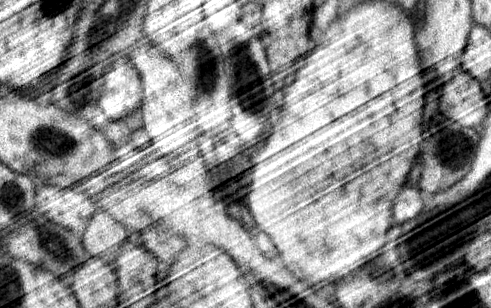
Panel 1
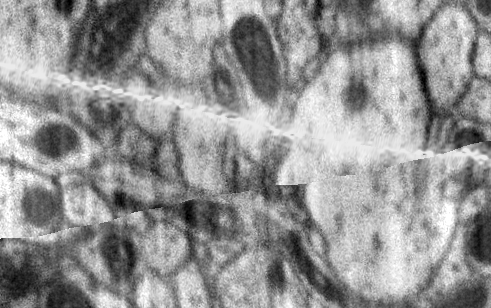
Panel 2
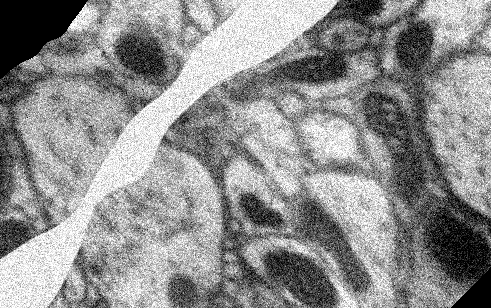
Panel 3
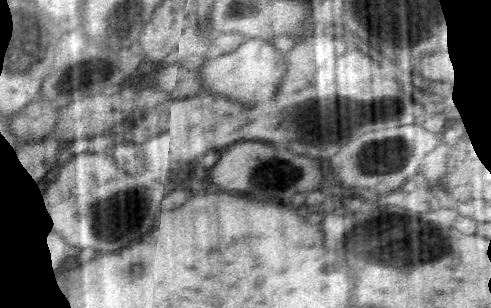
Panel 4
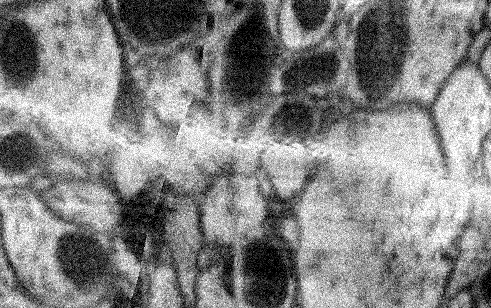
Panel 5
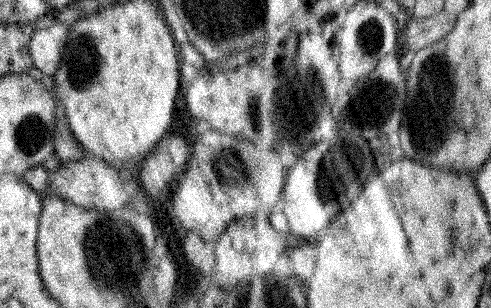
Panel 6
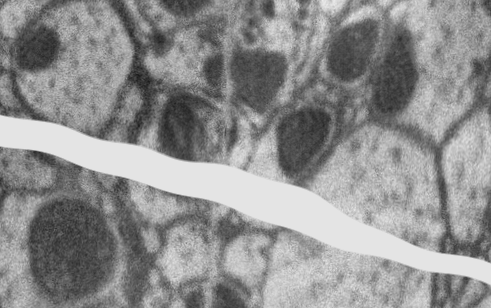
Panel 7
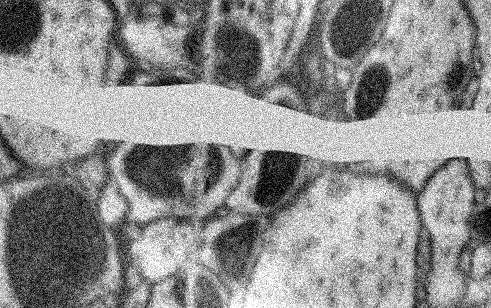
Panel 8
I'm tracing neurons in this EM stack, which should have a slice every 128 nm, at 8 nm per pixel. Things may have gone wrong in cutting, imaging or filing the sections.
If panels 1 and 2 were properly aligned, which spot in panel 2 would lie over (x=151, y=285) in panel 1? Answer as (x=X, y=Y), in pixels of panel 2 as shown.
(x=202, y=283)

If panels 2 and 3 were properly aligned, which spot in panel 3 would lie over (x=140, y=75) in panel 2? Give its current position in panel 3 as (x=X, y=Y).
(x=368, y=170)

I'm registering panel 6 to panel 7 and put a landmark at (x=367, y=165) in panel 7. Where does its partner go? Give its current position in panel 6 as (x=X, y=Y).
(x=405, y=211)

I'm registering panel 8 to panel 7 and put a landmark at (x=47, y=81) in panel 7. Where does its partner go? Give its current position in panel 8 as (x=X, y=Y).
(x=32, y=42)

